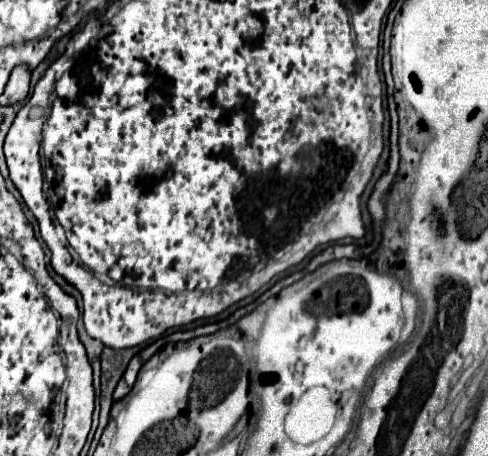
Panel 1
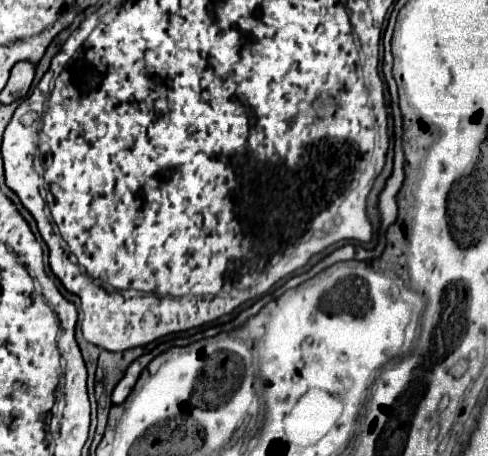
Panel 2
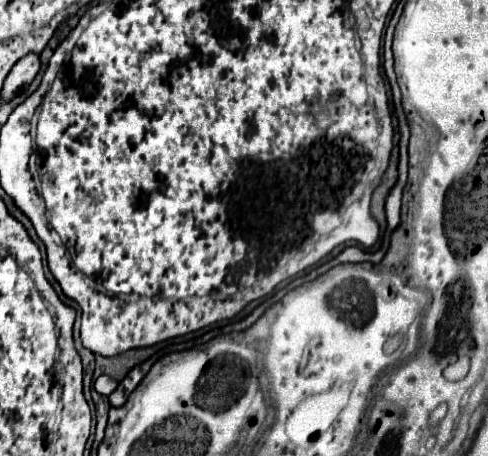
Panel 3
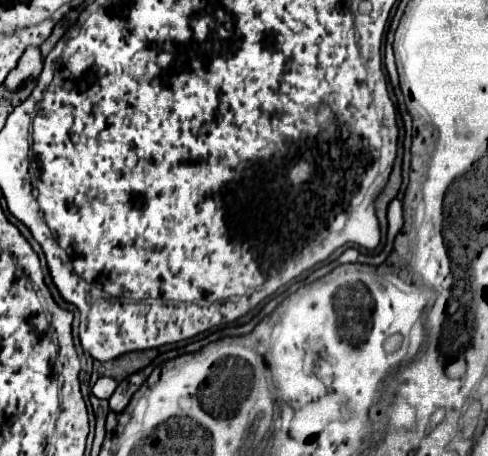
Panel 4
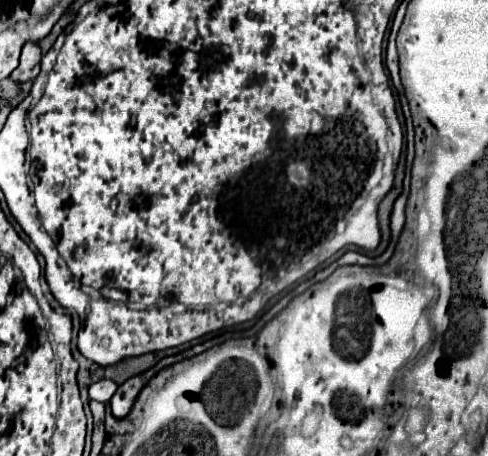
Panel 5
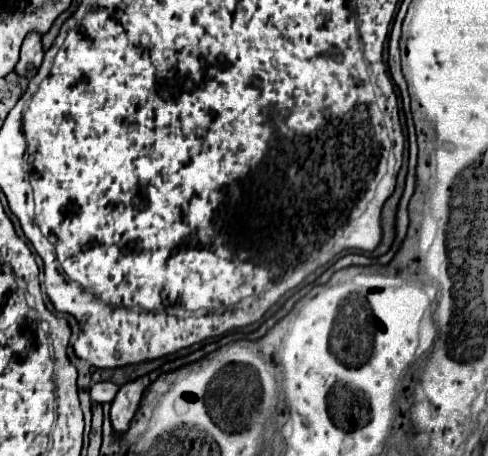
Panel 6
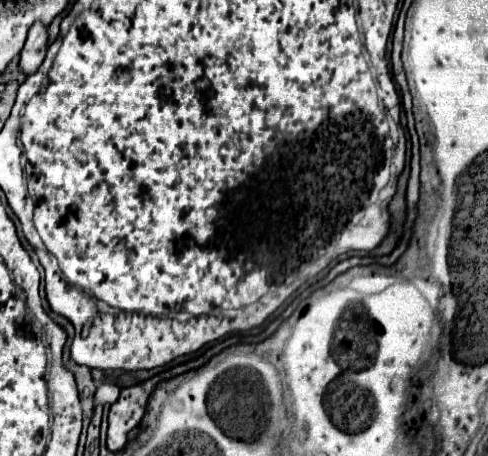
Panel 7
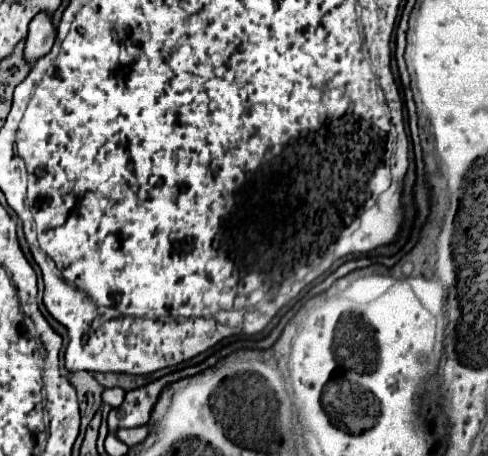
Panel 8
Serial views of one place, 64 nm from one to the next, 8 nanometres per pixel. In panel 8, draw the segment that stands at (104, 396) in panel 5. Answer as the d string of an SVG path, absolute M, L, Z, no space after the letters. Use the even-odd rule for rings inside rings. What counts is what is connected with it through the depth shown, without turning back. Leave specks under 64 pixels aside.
M110 388L110 390L104 390L104 402L106 404L110 404L112 408L118 408L120 404L122 404L122 400L124 400L124 396L126 396L126 392L122 390L122 388Z

